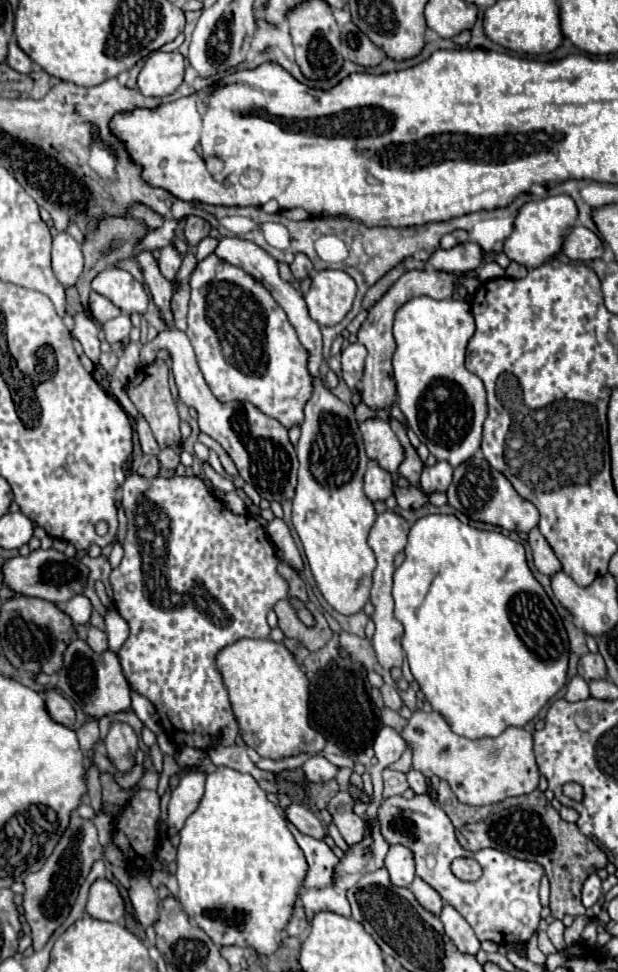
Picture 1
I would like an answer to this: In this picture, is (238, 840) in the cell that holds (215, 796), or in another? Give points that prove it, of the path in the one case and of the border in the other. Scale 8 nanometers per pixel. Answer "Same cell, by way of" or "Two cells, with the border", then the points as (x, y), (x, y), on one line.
Same cell, by way of (228, 816)

